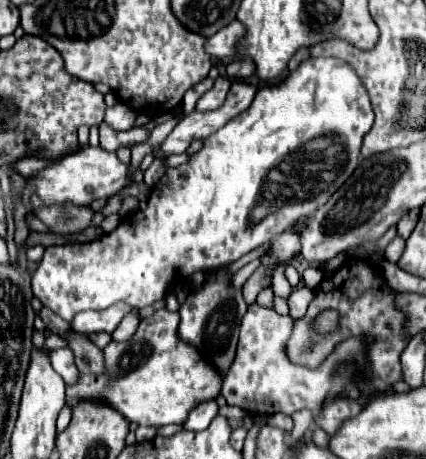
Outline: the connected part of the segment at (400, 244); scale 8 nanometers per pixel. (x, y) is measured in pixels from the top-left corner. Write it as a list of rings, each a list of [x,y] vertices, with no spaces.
[[[396,235],[396,237],[394,237],[394,241],[386,247],[384,257],[386,257],[386,261],[388,261],[388,263],[398,263],[398,259],[402,257],[402,251],[404,251],[404,241]]]

